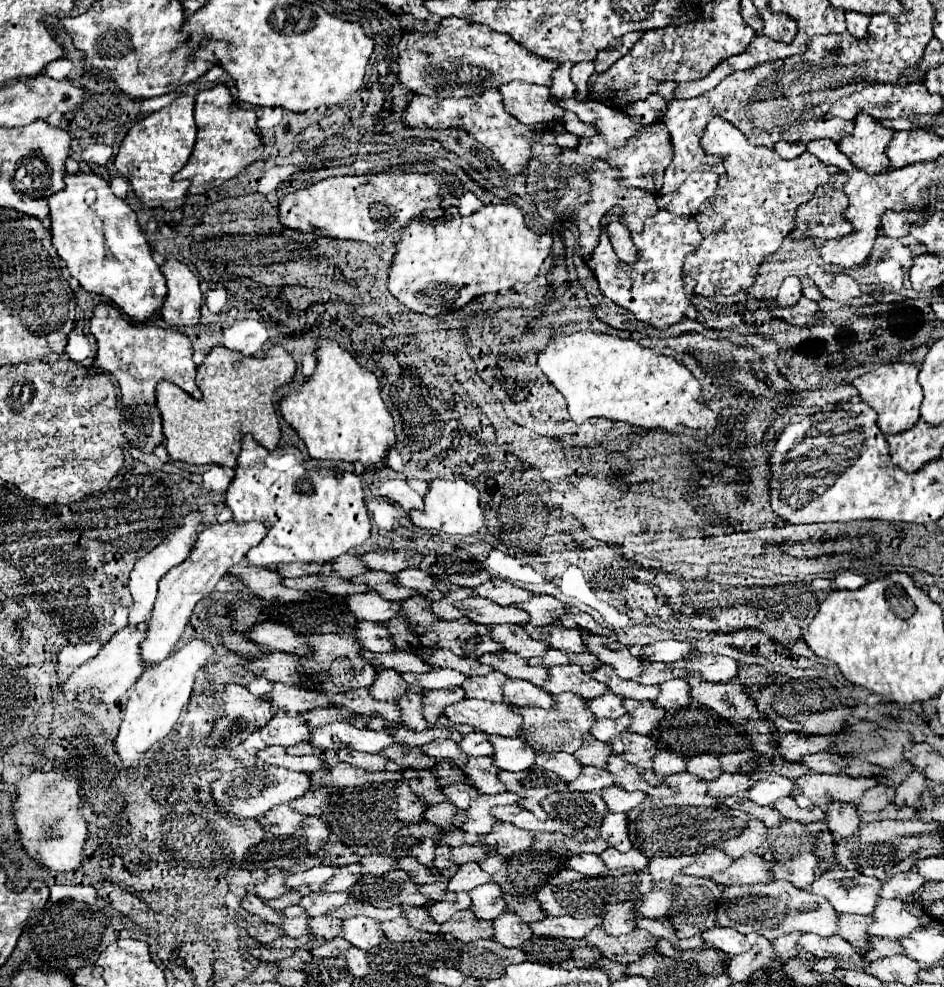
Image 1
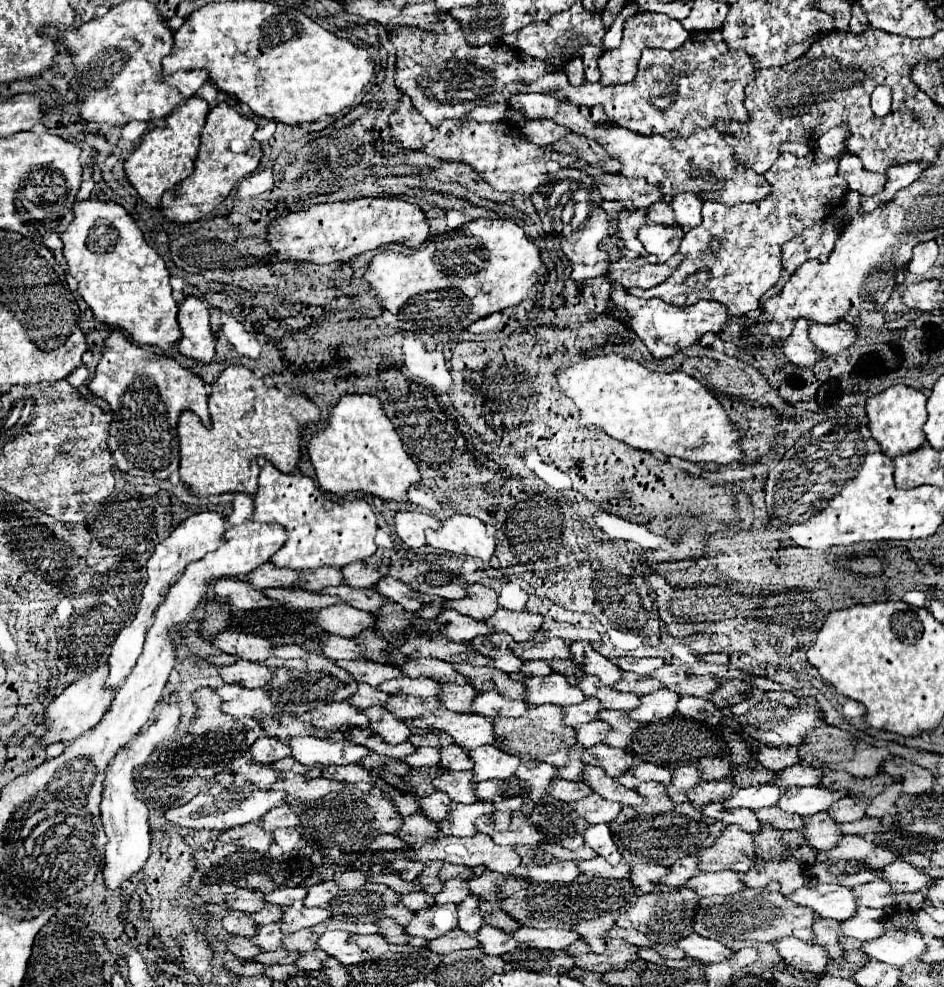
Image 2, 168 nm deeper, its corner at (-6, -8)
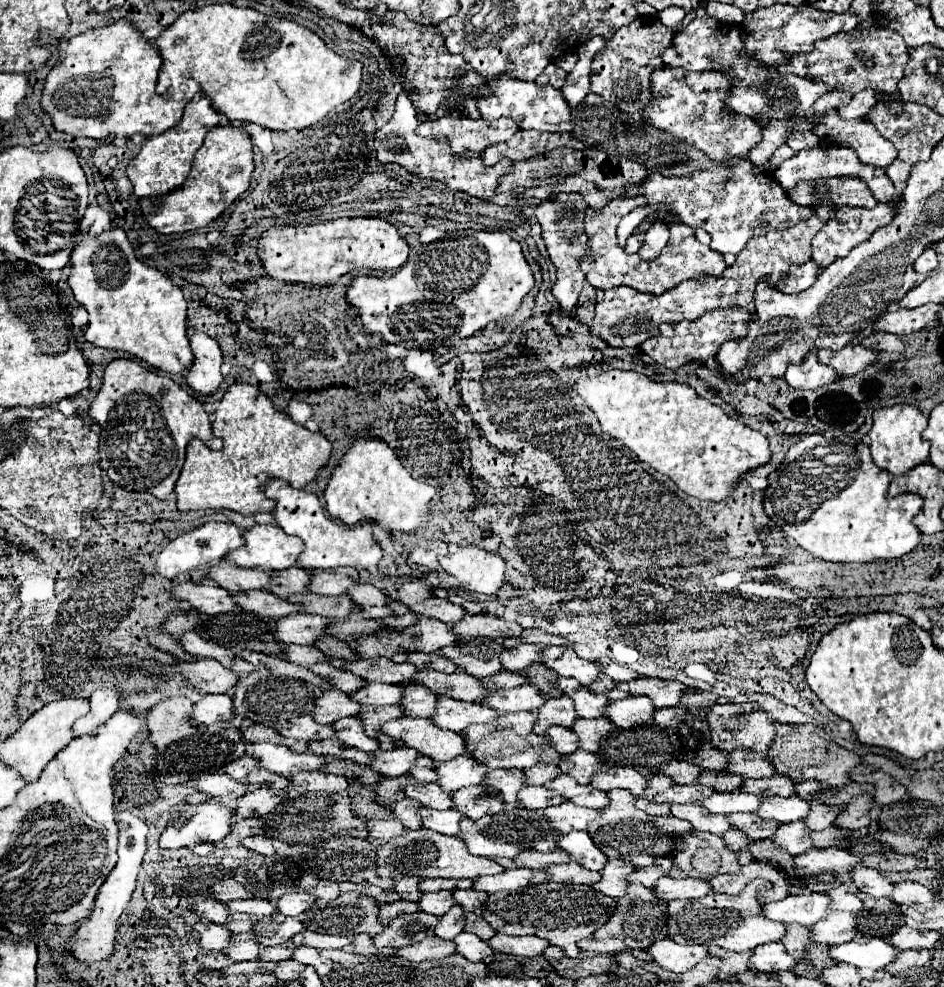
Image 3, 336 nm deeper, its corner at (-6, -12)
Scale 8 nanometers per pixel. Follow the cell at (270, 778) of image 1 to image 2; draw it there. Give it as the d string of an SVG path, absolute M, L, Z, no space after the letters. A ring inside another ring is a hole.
M232 782L230 786L214 786L208 792L202 792L194 796L188 804L184 804L186 812L168 812L166 818L180 826L180 828L192 828L192 830L228 830L240 824L248 824L258 820L268 810L280 806L284 802L284 792L274 790L260 790L248 782Z

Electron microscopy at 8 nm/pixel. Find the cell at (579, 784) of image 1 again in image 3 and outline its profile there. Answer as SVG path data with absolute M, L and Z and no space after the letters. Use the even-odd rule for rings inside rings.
M526 788L522 790L520 794L520 802L518 806L524 806L524 808L532 808L532 810L544 810L546 806L556 806L556 804L562 804L566 798L564 796L556 796L552 794L552 790L548 788Z

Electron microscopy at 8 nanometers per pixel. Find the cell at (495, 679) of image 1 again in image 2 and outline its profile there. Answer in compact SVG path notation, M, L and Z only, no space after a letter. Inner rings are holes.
M450 682L440 684L440 692L436 694L436 698L442 702L442 706L452 712L468 712L474 696L476 696L476 692L470 684L458 686L458 684L450 684Z

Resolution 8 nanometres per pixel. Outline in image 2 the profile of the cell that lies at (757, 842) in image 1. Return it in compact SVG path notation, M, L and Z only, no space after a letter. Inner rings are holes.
M726 826L718 840L698 852L698 868L702 872L720 872L736 870L746 872L754 864L754 844L752 834L744 832L738 826ZM752 860L752 862L746 862Z

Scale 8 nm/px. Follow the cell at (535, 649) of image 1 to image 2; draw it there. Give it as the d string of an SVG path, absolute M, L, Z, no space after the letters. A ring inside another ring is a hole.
M492 630L490 634L486 636L478 636L470 642L466 642L470 648L474 648L478 654L486 656L492 660L492 666L506 672L506 674L512 674L512 672L518 672L520 666L522 666L522 660L514 656L512 648L514 648L514 640L510 638L510 634L506 632L496 632Z

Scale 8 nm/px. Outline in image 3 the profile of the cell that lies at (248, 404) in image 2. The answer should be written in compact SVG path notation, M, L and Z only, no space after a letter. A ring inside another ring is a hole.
M232 384L216 410L214 436L224 440L222 450L208 448L192 438L186 448L186 462L176 482L178 510L236 510L240 514L272 512L274 502L264 494L266 478L282 478L294 488L304 488L328 462L332 446L322 432L294 424L288 414L276 410L258 386Z

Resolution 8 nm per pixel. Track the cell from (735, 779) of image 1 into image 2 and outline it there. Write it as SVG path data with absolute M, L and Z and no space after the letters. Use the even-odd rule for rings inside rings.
M730 780L716 782L700 782L688 790L688 800L694 806L704 806L708 802L724 802L734 792L734 784Z

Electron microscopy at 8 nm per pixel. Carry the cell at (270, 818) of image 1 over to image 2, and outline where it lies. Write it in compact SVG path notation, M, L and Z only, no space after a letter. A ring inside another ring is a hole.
M250 822L250 824L226 830L220 836L220 840L232 842L240 848L248 848L248 850L256 850L256 852L268 852L268 848L272 844L272 834L264 832L260 828L260 822Z

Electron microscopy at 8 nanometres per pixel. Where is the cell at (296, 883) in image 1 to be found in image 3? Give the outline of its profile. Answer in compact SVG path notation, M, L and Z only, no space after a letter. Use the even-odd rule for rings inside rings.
M262 898L228 902L228 908L234 910L234 912L252 914L252 916L256 916L256 918L262 918L262 916L268 916L268 914L274 914L274 912L276 912L276 904L274 904L274 902L268 902L268 900L262 900Z

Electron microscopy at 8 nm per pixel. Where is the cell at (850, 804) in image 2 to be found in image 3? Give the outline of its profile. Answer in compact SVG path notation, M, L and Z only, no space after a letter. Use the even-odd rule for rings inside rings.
M812 800L810 814L806 816L806 826L810 830L824 830L828 826L834 826L838 814L840 814L840 806L828 806L828 804L820 804Z

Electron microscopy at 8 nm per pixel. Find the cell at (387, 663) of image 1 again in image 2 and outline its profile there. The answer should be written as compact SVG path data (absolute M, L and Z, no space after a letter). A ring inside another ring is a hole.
M336 660L334 664L346 670L350 676L354 676L358 682L366 682L370 686L378 686L384 680L402 676L402 672L394 666L366 662L366 660Z

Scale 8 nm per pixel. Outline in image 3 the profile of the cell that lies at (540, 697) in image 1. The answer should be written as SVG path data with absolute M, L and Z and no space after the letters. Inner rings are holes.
M440 698L438 710L432 716L432 720L438 722L442 728L448 728L454 732L464 732L472 724L492 722L494 718L498 718L498 712L490 710L488 706L456 702L452 698Z

